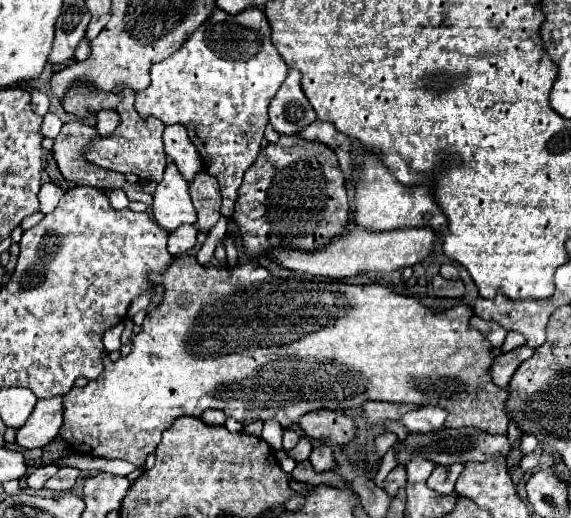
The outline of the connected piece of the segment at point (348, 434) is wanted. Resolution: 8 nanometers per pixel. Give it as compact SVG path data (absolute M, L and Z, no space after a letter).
M314 410L308 412L298 420L302 430L308 438L314 438L322 444L334 444L334 446L346 446L352 442L352 436L356 436L356 424L352 418L344 416L336 410Z

